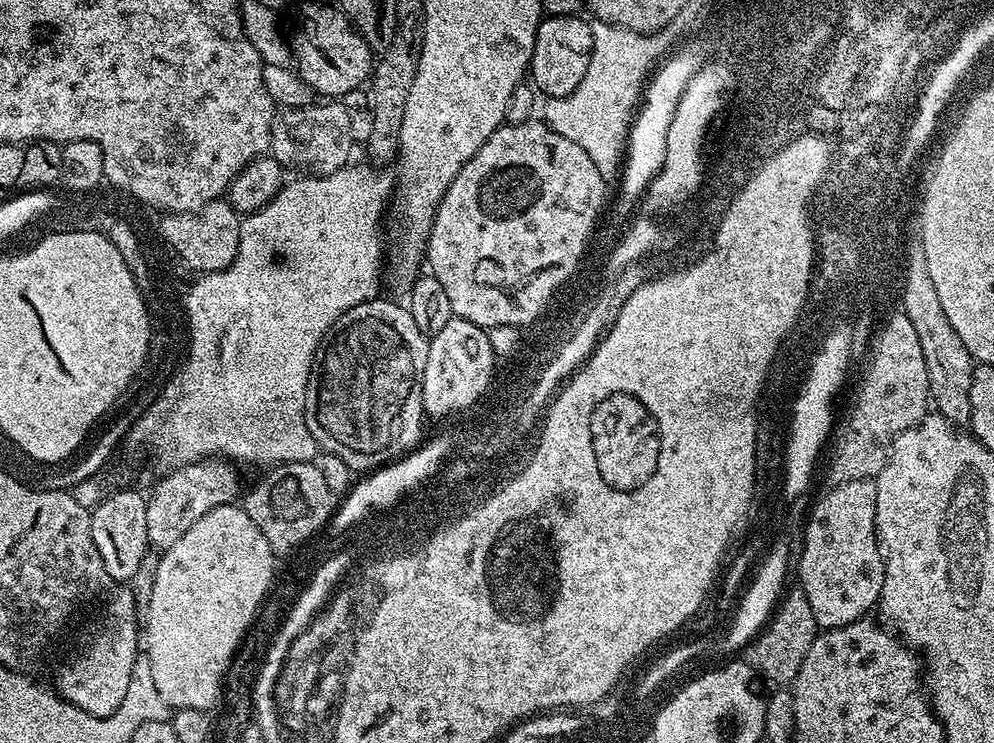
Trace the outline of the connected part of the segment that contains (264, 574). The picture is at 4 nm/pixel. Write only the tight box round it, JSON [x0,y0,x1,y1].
[146,504,269,710]

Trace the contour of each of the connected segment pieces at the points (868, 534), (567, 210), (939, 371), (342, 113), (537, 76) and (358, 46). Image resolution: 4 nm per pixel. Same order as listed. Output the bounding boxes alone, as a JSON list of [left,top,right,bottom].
[[798,480,884,629],[426,118,606,330],[902,266,974,425],[269,100,355,176],[530,15,594,98],[294,4,374,98]]

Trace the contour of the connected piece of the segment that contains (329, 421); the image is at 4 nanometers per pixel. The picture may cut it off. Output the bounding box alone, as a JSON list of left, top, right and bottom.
[304,300,429,468]

